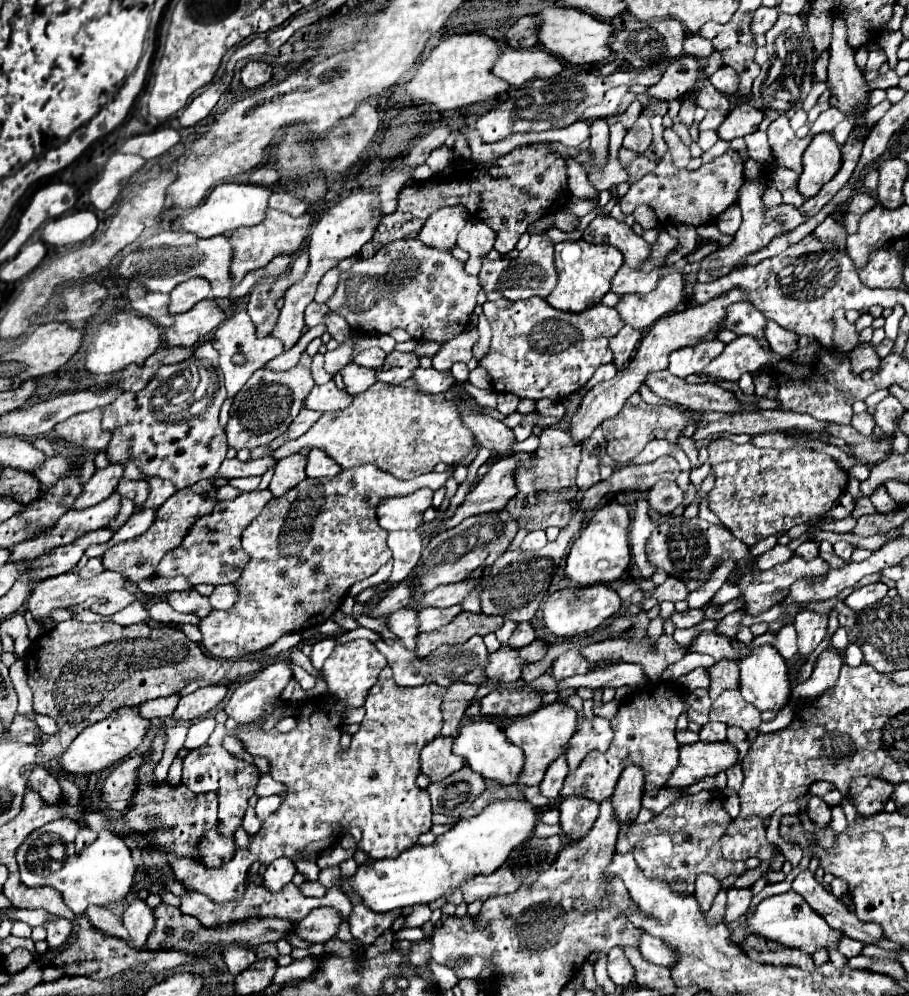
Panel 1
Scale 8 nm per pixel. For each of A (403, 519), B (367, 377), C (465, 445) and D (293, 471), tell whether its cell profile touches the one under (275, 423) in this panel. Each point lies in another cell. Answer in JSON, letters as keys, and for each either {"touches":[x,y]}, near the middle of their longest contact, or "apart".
{"A":"apart","B":"apart","C":{"touches":[260,446]},"D":"apart"}

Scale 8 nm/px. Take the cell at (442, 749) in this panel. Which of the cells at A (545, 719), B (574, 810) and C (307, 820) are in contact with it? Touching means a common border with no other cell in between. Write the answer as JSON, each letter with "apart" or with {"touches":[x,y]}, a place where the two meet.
{"A":"apart","B":"apart","C":{"touches":[420,752]}}

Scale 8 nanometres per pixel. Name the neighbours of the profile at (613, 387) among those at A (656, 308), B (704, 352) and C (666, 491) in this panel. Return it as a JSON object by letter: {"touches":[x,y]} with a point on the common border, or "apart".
{"A":{"touches":[661,317]},"B":{"touches":[685,347]},"C":"apart"}

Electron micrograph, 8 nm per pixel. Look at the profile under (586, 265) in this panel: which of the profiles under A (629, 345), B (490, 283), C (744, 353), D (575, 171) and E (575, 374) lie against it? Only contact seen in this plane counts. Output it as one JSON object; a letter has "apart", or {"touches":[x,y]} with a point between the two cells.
{"A":"apart","B":{"touches":[555,270]},"C":"apart","D":"apart","E":{"touches":[566,310]}}

